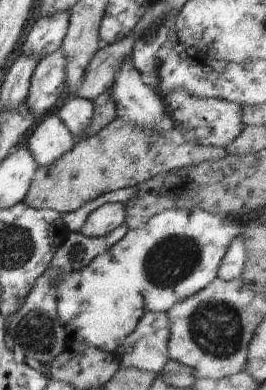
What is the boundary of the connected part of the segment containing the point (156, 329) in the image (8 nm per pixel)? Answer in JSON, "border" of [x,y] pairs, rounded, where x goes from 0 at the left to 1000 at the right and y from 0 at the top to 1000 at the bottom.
{"border":[[[545,800],[500,854],[436,895],[462,944],[515,944],[594,959],[639,921],[639,823],[624,803]]]}

